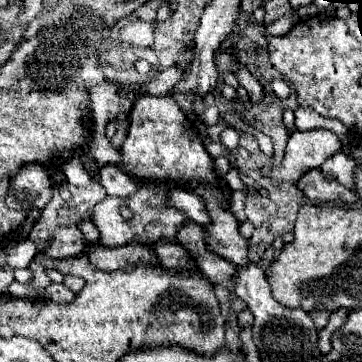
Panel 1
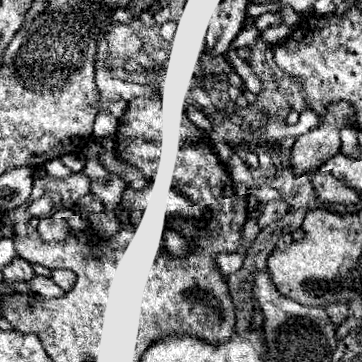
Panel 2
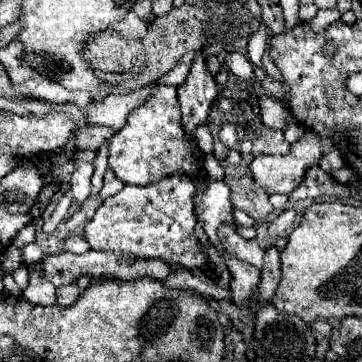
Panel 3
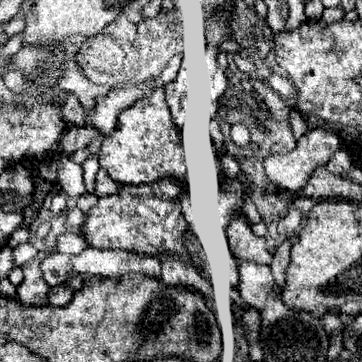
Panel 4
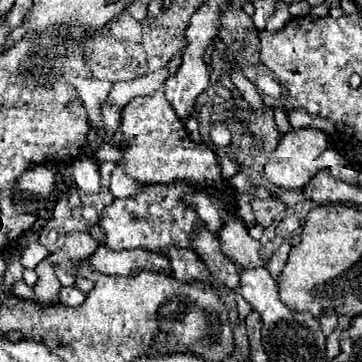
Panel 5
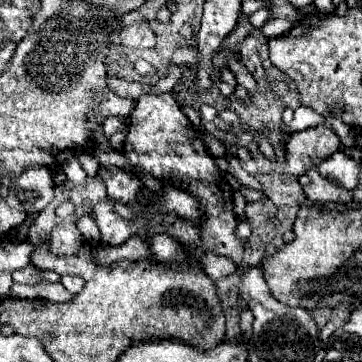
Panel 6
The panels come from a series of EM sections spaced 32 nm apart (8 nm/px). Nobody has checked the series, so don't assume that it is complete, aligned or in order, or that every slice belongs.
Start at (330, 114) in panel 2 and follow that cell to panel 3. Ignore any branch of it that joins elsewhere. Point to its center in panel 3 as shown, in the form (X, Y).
(275, 174)

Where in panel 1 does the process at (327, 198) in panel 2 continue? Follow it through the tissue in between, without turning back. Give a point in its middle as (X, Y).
(315, 187)

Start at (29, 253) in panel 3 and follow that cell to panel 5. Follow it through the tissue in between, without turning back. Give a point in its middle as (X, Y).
(30, 257)

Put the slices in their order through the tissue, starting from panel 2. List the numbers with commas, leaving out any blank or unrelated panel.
2, 6, 1, 5, 4, 3

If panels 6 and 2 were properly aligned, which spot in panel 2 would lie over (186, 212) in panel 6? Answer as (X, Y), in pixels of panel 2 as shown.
(200, 212)

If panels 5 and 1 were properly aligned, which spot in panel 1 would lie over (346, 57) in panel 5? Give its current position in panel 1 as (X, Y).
(355, 59)

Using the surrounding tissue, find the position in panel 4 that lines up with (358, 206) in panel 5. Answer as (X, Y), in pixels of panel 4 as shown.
(356, 203)

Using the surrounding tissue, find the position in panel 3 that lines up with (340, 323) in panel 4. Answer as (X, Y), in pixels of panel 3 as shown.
(328, 325)

